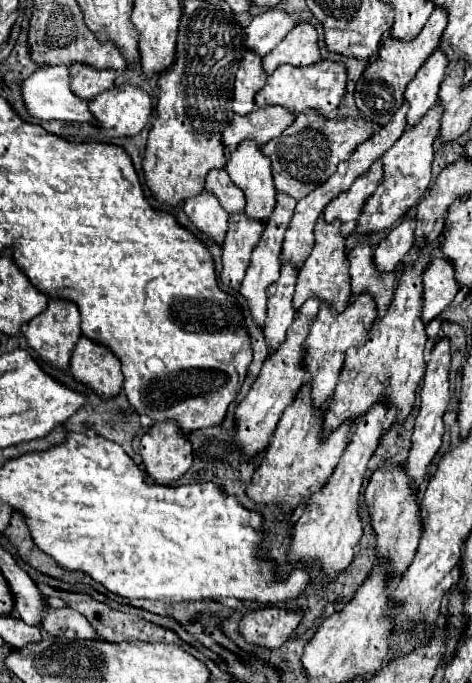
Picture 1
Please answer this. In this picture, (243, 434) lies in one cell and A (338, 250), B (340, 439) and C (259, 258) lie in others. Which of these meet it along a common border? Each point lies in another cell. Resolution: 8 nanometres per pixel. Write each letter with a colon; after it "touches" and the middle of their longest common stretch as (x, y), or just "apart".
A: touches (308, 298)
B: touches (281, 416)
C: apart

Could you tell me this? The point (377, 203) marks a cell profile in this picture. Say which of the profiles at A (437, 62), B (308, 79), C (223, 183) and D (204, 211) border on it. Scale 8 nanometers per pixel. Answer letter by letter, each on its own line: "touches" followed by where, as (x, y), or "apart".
A: touches (422, 116)
B: apart
C: apart
D: apart

